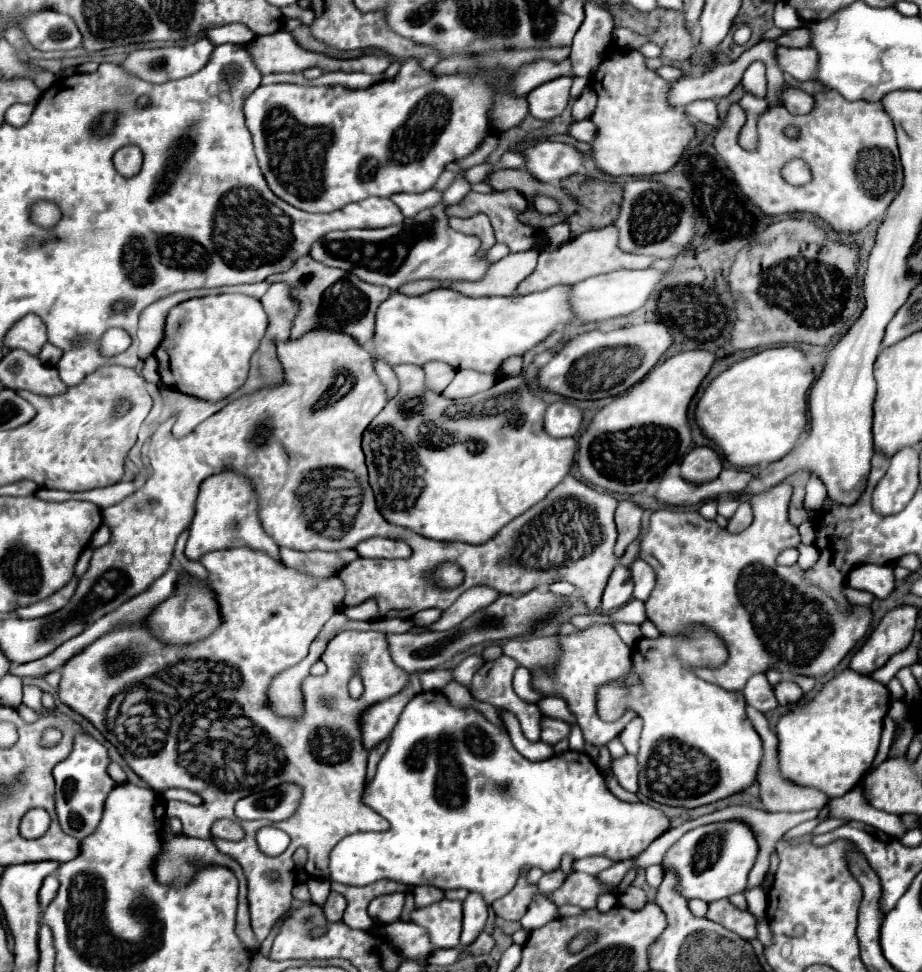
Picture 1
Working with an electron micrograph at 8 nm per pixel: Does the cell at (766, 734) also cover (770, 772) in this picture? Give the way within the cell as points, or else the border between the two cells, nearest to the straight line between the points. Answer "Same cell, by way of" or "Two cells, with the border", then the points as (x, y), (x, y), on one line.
Same cell, by way of (770, 753)

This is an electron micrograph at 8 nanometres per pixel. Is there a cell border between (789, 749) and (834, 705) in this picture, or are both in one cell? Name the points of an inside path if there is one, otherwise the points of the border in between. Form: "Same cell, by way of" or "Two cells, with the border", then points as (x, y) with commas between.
Same cell, by way of (815, 724)

